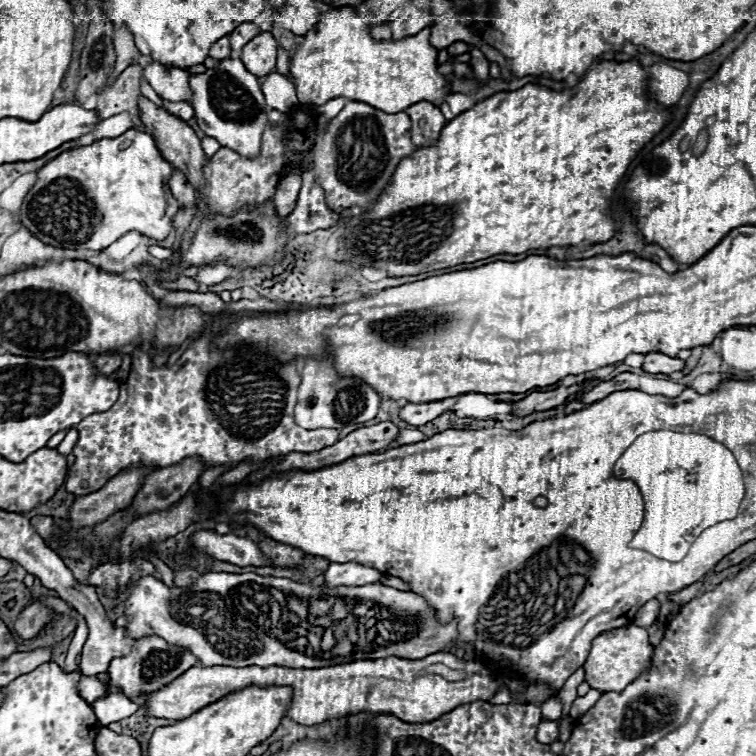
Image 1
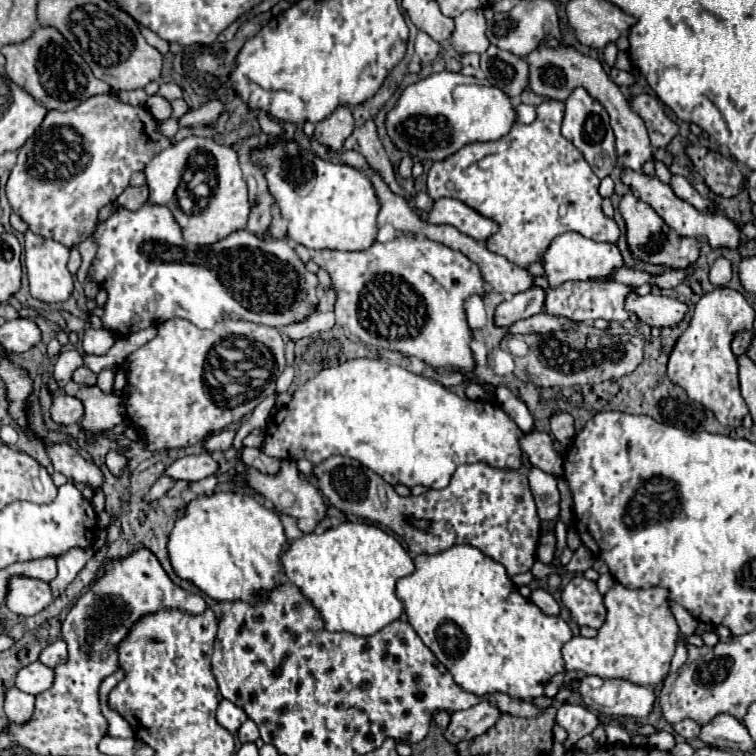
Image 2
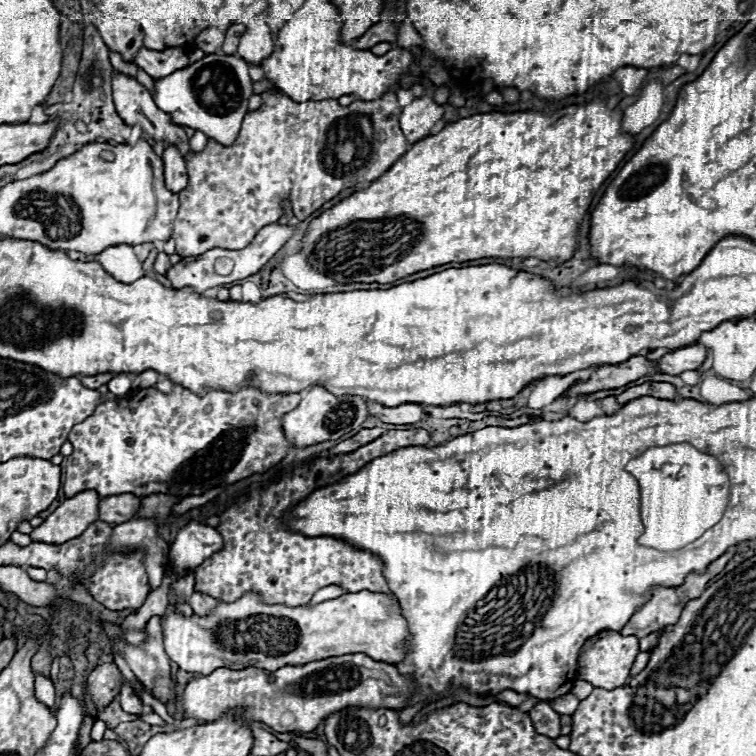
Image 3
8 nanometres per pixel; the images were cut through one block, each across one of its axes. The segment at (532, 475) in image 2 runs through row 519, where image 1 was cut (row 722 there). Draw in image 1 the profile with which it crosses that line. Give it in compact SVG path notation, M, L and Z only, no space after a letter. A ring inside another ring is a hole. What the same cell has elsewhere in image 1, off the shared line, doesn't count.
M542 718L538 724L538 734L536 734L538 742L542 744L552 744L558 740L558 722L556 720L546 720Z

